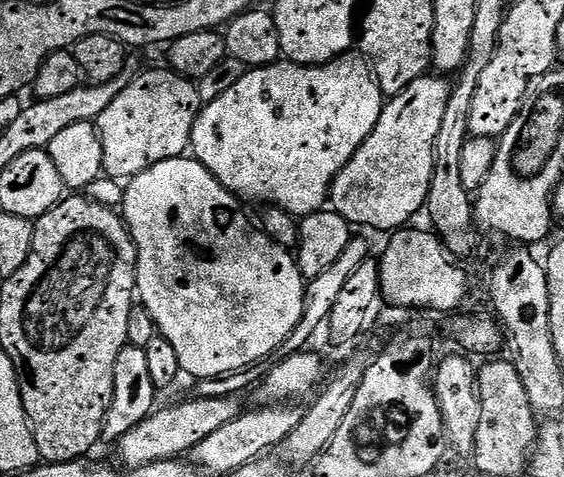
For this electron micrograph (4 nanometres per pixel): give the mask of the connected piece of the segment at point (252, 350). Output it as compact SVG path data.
M193 156L161 160L161 164L153 164L153 168L145 168L145 172L130 179L125 186L121 217L127 223L127 231L131 234L137 252L135 288L138 301L147 309L149 316L153 316L158 337L169 340L169 344L173 344L173 349L177 351L177 360L181 360L183 374L187 376L192 374L195 380L222 378L225 374L236 374L247 366L254 366L267 360L263 358L278 352L281 344L285 344L285 340L293 332L293 328L297 328L303 315L305 279L299 271L296 255L277 245L268 234L257 228L256 223L254 226L250 216L243 211L243 206L244 203L230 194Z

